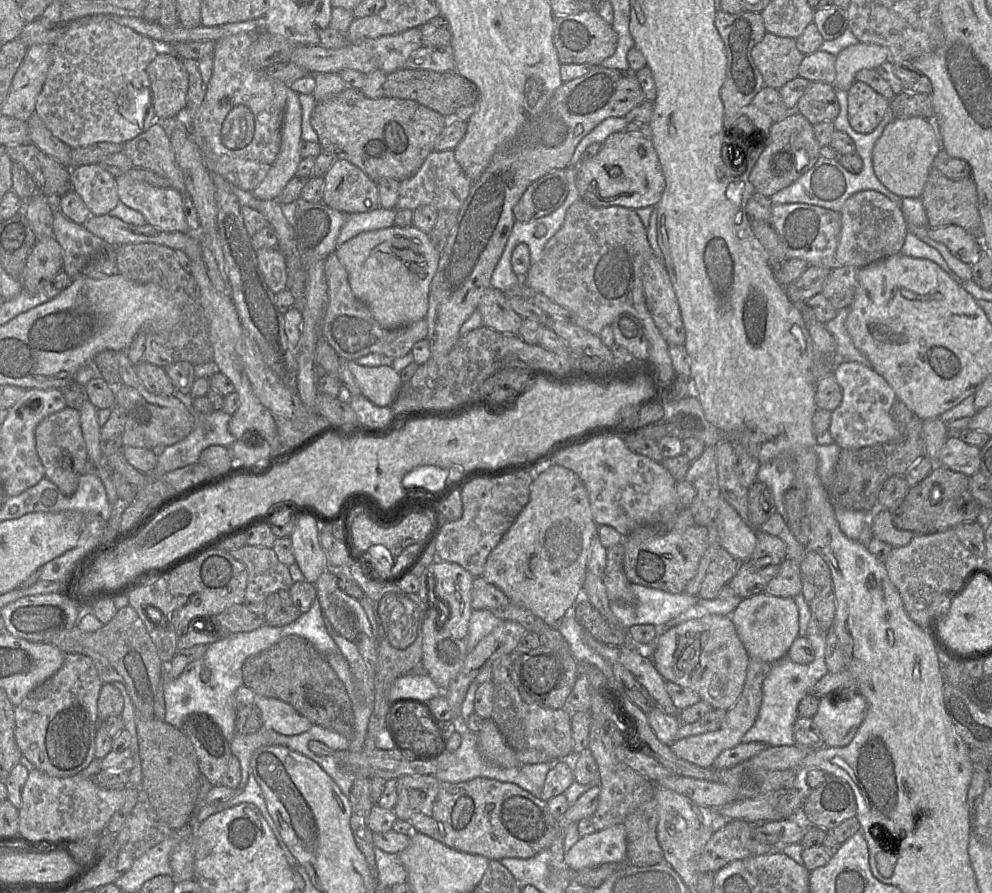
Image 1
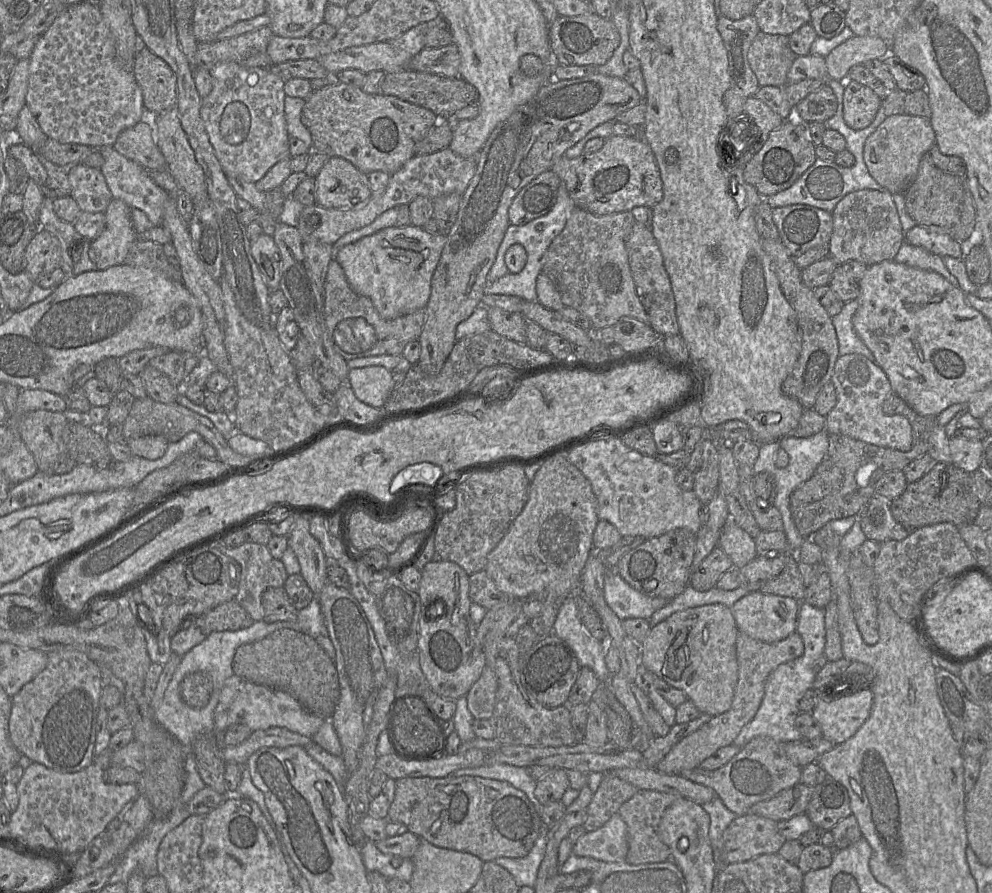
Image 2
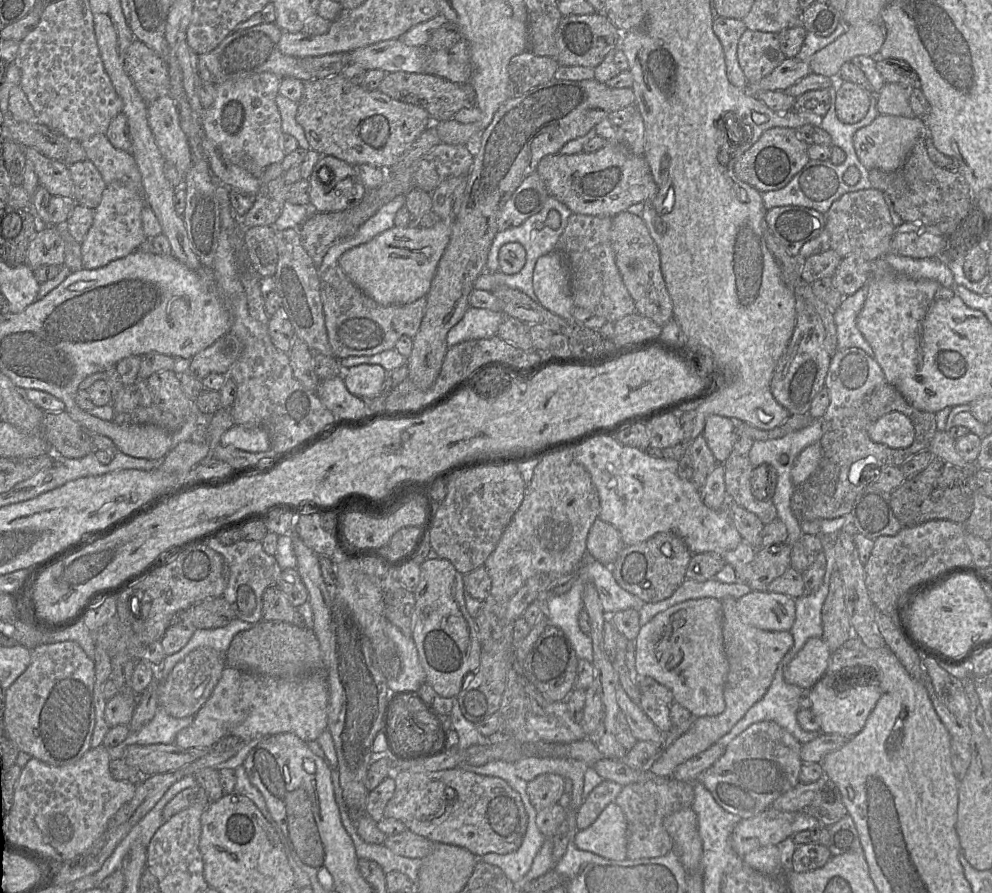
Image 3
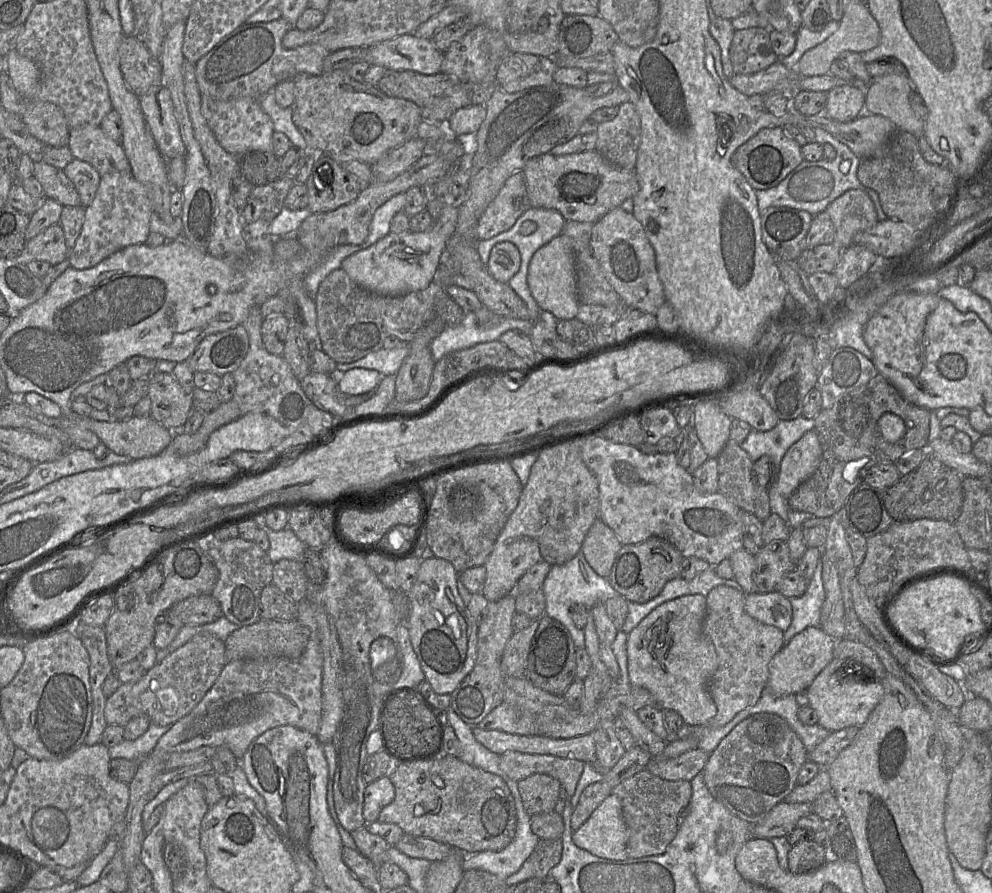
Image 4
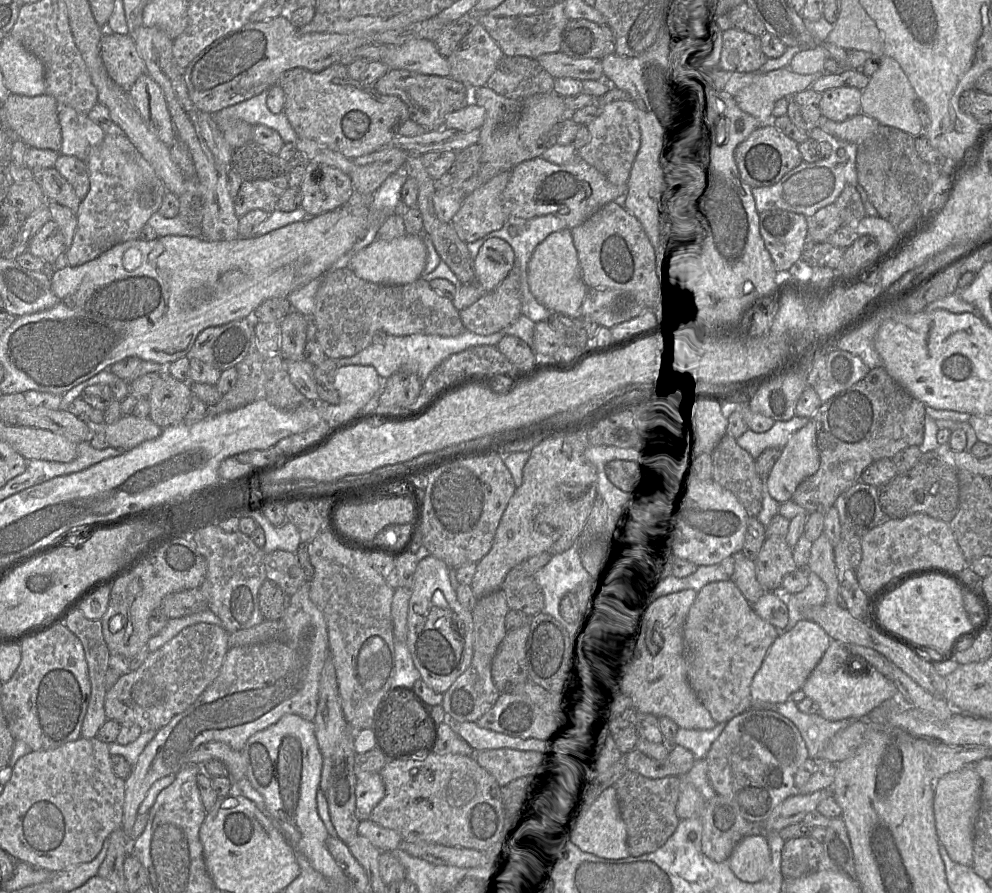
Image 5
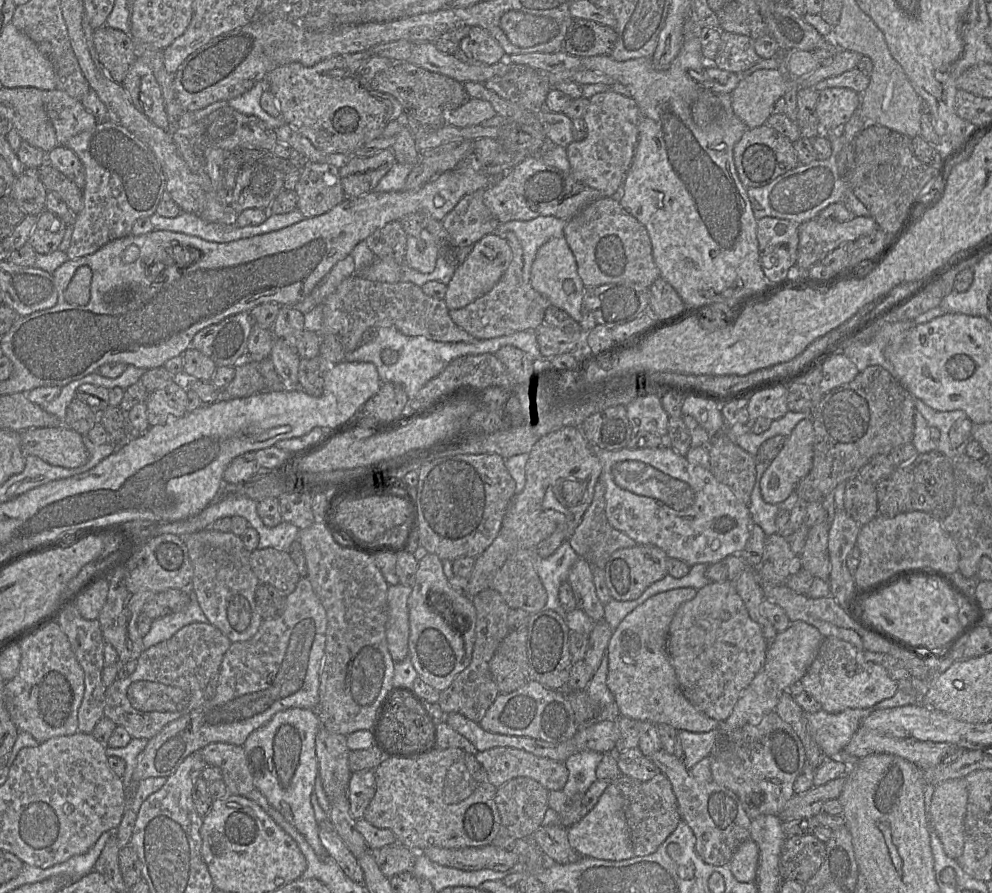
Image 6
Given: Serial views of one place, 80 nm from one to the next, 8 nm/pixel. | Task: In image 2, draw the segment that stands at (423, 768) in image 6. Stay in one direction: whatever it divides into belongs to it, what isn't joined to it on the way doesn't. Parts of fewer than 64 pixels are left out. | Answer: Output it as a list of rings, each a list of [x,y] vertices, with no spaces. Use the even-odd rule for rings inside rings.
[[[453,776],[442,778],[406,777],[396,780],[394,800],[387,819],[405,825],[408,831],[421,840],[441,848],[468,852],[484,862],[499,857],[522,858],[533,848],[542,832],[543,822],[524,792],[510,783],[478,776]]]

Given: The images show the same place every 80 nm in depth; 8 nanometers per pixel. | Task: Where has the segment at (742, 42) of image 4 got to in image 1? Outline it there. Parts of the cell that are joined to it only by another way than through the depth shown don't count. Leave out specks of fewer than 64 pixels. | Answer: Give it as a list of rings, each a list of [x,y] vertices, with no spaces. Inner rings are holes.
[[[766,33],[751,51],[752,59],[762,74],[765,86],[779,90],[786,83],[799,77],[799,66],[805,55],[796,46],[796,40]]]

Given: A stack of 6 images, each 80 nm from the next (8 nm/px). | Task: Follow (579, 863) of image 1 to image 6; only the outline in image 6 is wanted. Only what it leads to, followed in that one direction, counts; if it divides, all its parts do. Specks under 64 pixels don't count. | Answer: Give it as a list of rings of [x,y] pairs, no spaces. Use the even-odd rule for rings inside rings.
[[[615,783],[602,793],[596,805],[578,823],[567,828],[571,846],[581,855],[600,860],[620,861],[635,857],[626,822],[623,798]]]

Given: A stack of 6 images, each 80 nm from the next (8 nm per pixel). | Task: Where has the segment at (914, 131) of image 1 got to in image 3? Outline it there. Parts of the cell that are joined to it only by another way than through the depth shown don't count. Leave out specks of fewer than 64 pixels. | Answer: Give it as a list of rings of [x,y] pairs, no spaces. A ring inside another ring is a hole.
[[[879,114],[872,123],[857,130],[853,145],[860,162],[868,169],[893,172],[906,161],[914,144],[927,135],[926,119]]]

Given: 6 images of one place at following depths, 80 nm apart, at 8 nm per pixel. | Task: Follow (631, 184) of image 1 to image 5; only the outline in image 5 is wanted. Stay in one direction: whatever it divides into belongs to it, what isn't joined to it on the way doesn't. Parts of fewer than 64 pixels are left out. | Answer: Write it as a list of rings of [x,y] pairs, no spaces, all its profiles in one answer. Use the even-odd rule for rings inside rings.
[[[540,156],[523,161],[512,169],[502,194],[502,203],[508,217],[531,219],[551,214],[565,221],[567,227],[572,229],[607,203],[626,195],[626,191],[627,184],[612,184],[583,159],[576,157],[570,163],[557,165]]]

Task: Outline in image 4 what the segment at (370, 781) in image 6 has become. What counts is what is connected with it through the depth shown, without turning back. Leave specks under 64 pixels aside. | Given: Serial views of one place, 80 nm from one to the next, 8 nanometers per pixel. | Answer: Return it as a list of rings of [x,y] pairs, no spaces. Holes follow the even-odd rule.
[[[387,776],[366,786],[363,804],[363,818],[366,824],[377,821],[381,810],[392,802],[394,795],[394,786]]]

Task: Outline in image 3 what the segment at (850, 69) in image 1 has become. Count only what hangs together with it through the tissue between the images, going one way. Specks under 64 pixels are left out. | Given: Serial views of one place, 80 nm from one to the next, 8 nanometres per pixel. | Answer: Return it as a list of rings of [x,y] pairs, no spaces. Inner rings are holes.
[[[881,22],[856,24],[835,41],[817,51],[808,61],[811,72],[830,78],[837,78],[841,66],[856,56],[875,56],[885,39]]]

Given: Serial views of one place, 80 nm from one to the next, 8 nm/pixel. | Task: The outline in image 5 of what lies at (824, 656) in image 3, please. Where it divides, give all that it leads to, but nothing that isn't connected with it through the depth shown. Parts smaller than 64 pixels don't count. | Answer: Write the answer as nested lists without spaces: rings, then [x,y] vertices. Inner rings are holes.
[[[809,620],[799,621],[791,630],[780,632],[770,647],[761,668],[751,684],[751,708],[767,704],[783,703],[791,694],[802,689],[828,649],[832,639],[817,623]]]

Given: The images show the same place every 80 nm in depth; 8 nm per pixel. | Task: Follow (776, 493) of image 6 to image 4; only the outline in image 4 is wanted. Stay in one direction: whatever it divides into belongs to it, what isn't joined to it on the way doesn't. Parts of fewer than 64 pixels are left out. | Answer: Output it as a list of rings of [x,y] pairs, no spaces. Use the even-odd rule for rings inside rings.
[[[815,429],[806,432],[785,453],[779,465],[777,489],[789,498],[819,466],[822,450]]]

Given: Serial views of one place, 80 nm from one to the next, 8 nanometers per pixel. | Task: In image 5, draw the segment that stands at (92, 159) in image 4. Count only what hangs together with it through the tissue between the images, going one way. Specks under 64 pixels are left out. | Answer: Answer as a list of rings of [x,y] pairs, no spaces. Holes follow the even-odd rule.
[[[59,102],[58,116],[62,133],[60,153],[85,161],[90,151],[103,141],[105,131],[88,115]]]

